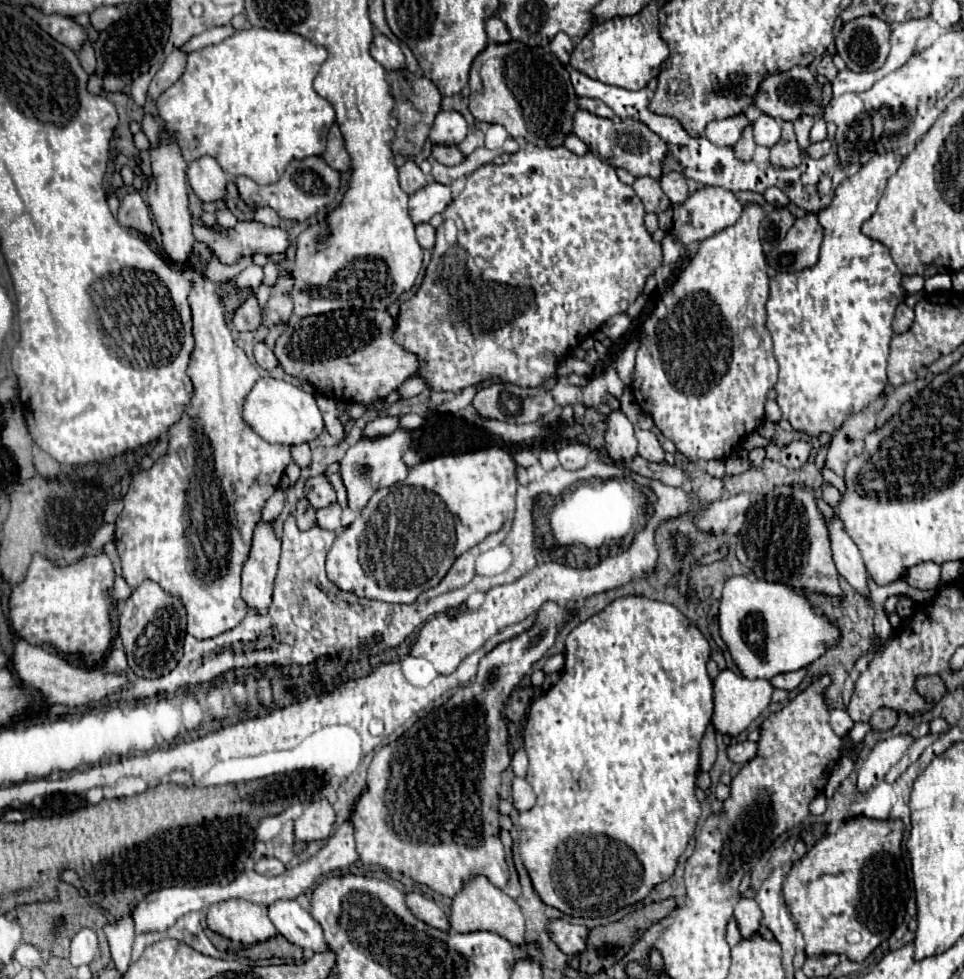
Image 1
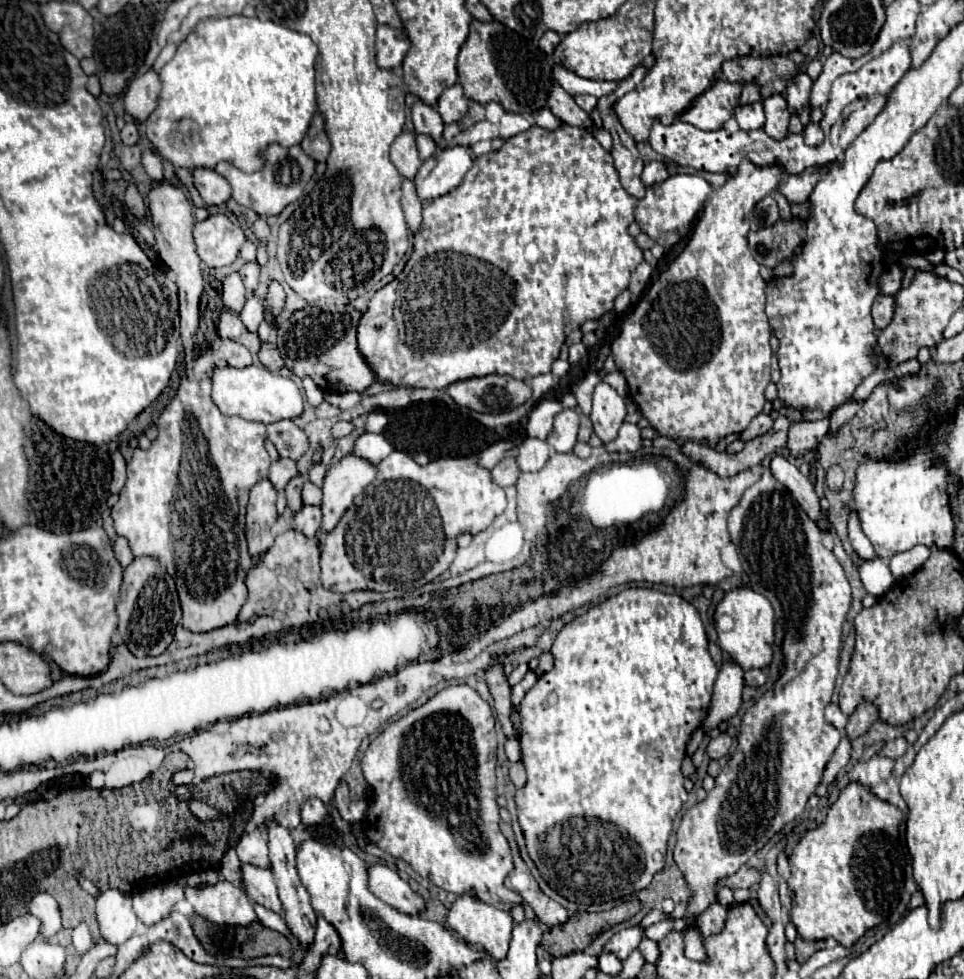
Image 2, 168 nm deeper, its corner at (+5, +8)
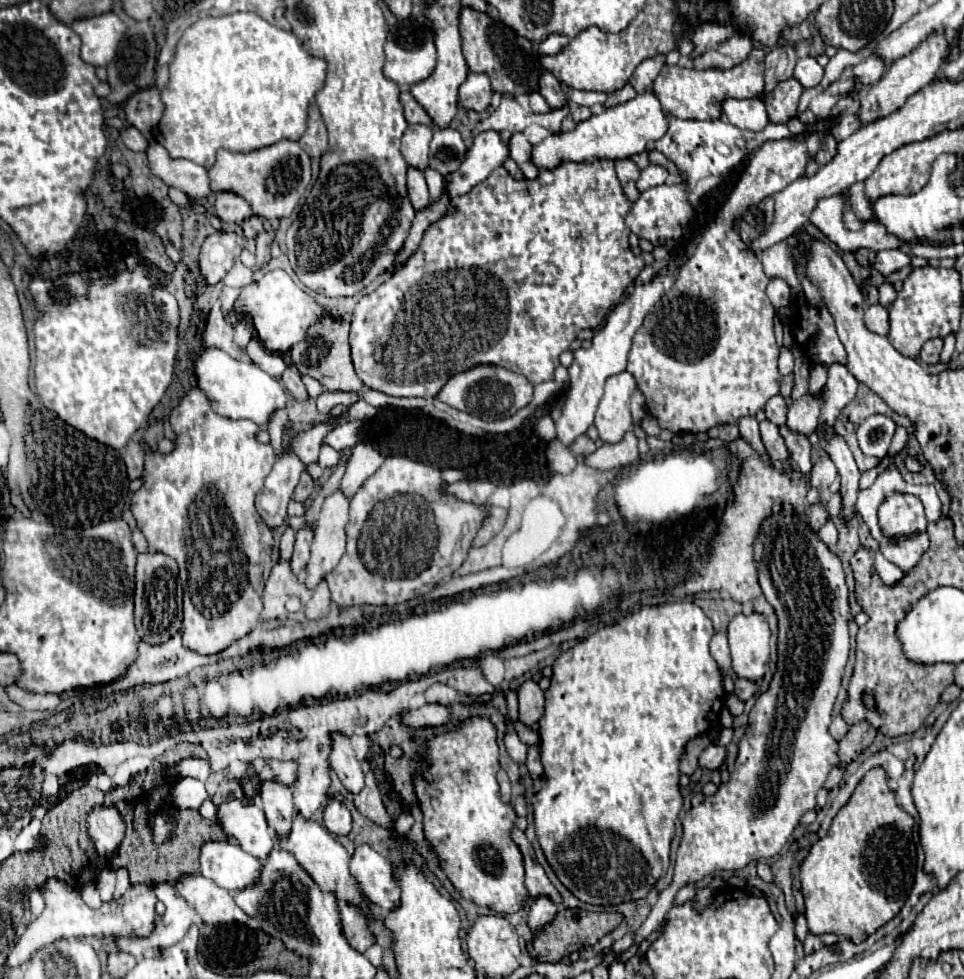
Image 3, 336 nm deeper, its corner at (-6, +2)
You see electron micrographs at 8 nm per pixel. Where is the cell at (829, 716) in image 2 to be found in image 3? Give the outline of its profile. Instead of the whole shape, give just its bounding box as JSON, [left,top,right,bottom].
[830,716,848,740]

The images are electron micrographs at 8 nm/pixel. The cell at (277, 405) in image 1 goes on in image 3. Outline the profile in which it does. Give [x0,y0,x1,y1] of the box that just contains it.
[194,348,286,424]

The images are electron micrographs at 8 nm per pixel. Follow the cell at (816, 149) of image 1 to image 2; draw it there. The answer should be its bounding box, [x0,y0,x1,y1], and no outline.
[803,122,823,146]

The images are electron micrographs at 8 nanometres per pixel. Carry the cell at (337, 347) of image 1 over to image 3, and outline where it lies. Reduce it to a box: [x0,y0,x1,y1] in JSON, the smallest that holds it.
[290,316,364,392]

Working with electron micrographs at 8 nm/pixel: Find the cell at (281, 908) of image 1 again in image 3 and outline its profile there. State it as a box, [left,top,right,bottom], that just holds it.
[200,842,260,892]

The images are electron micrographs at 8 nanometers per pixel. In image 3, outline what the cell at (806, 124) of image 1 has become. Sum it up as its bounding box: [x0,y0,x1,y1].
[794,56,824,86]

